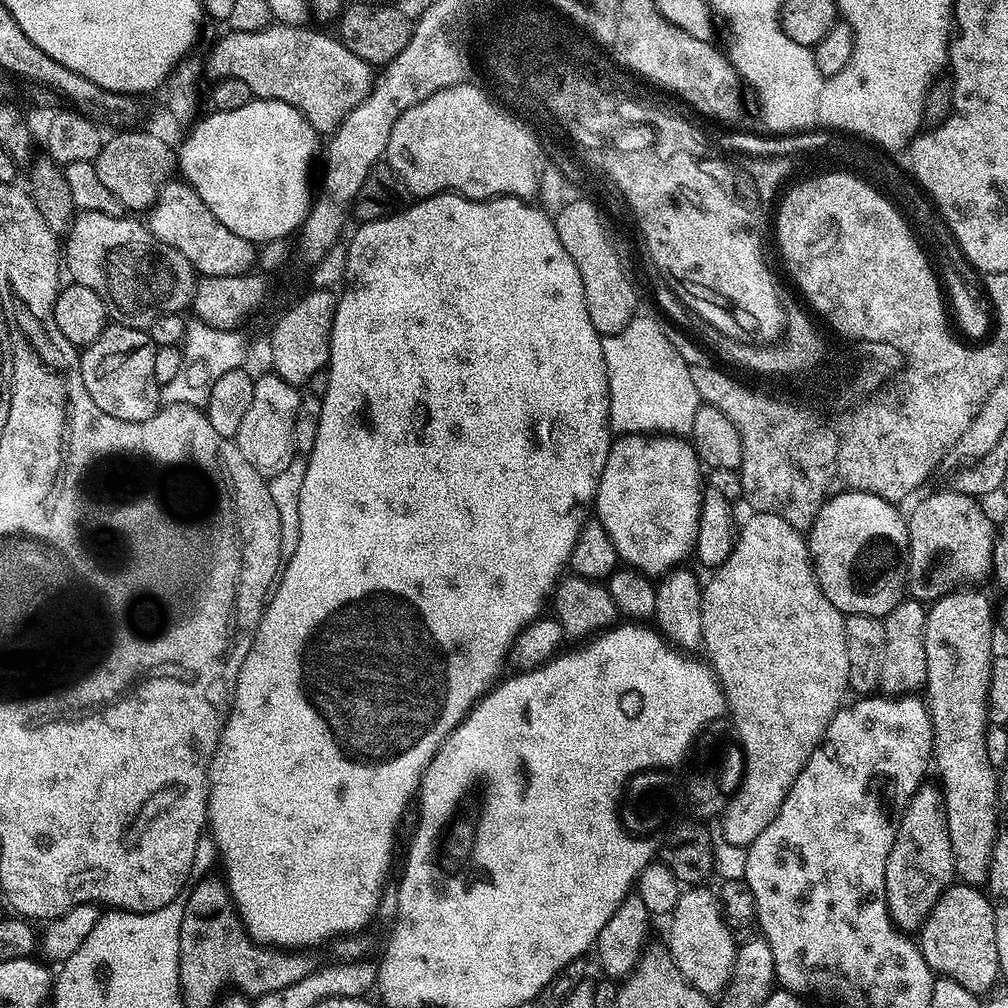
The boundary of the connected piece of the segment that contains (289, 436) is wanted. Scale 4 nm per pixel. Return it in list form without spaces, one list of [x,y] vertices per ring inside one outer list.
[[[274,374],[255,377],[254,399],[250,402],[250,410],[246,410],[246,418],[242,418],[242,426],[238,426],[238,434],[234,437],[242,458],[254,470],[258,470],[265,478],[276,476],[292,461],[294,449],[294,418],[298,414],[301,393],[297,385],[287,384]]]

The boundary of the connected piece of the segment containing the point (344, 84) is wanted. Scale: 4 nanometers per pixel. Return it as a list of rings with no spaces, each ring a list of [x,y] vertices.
[[[273,23],[261,32],[225,31],[225,36],[206,56],[210,77],[246,82],[253,97],[277,100],[294,106],[318,134],[331,134],[368,97],[374,83],[374,68],[358,54],[350,54],[335,35],[315,32],[312,26],[291,28]]]

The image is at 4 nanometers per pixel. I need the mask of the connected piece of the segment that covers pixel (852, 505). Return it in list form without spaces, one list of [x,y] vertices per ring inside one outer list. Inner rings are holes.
[[[843,492],[831,496],[820,508],[816,520],[807,533],[808,550],[812,553],[812,567],[816,569],[816,581],[822,594],[849,616],[888,616],[894,606],[905,599],[904,588],[908,583],[908,521],[895,503],[883,500],[869,492]]]

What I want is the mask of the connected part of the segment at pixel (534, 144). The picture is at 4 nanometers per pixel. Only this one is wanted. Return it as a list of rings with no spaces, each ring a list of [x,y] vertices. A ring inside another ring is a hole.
[[[450,85],[430,94],[422,102],[410,106],[406,114],[394,122],[390,142],[384,156],[399,183],[413,197],[455,194],[468,200],[491,200],[501,196],[514,196],[527,201],[537,195],[542,171],[541,141],[520,120],[507,116],[487,91],[474,85]]]

